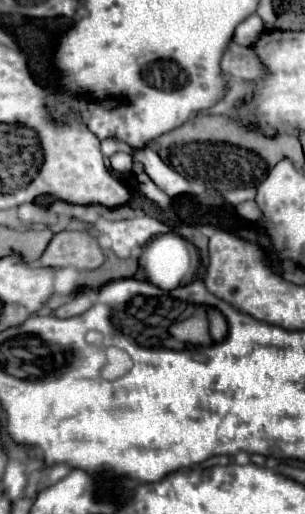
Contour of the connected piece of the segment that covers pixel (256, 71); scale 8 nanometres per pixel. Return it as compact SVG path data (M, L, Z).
M234 42L228 44L220 66L222 66L224 76L234 76L234 78L252 80L252 82L262 78L262 66L260 66L256 54L250 48L238 46Z

